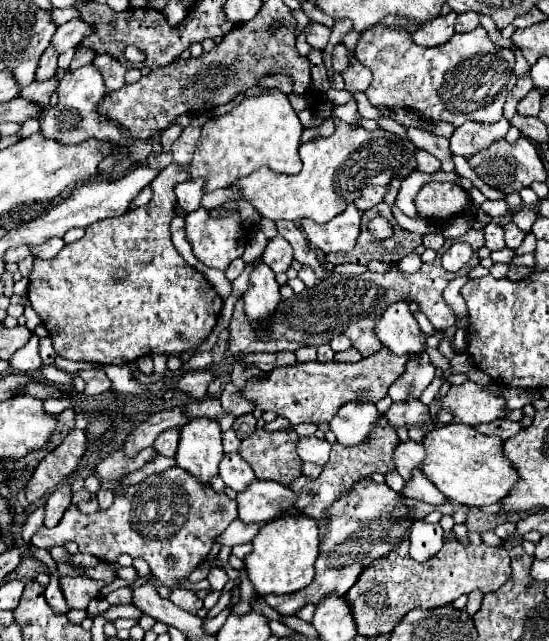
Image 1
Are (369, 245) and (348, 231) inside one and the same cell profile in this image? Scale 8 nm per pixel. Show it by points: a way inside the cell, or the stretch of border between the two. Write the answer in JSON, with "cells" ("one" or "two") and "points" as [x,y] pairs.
{"cells":"two","points":[[326,254],[350,252],[354,248],[361,232],[363,211]]}

